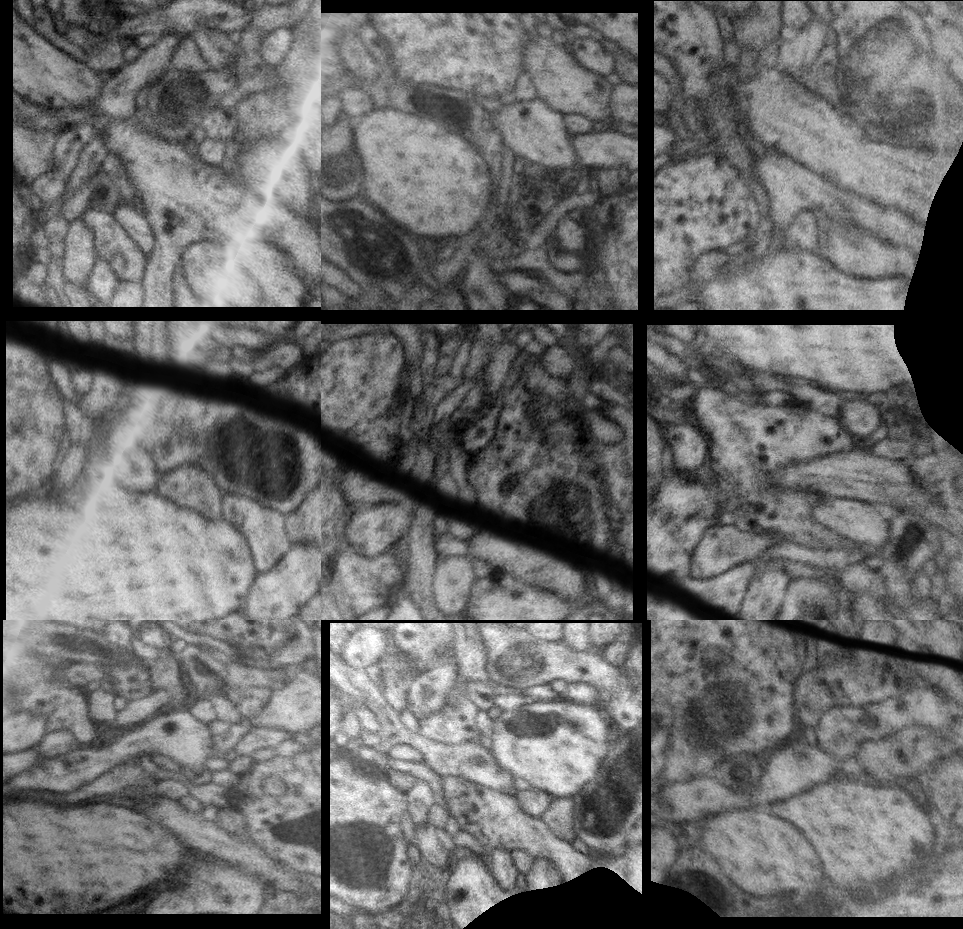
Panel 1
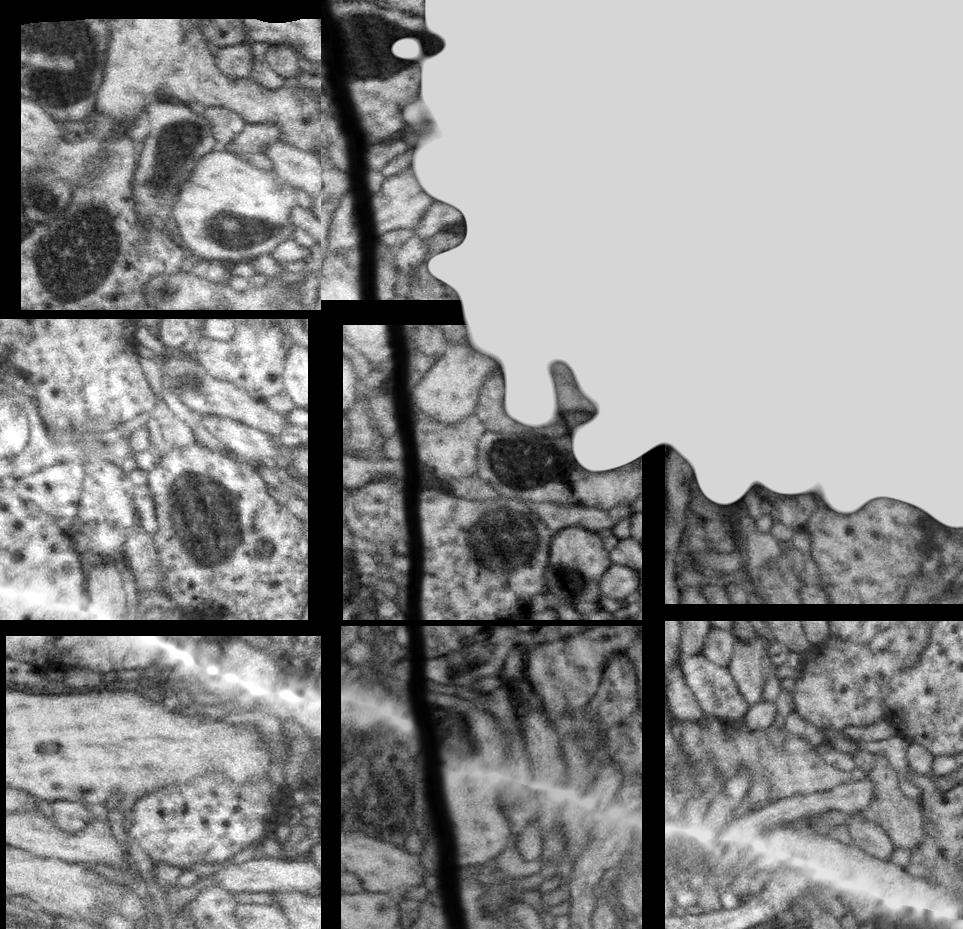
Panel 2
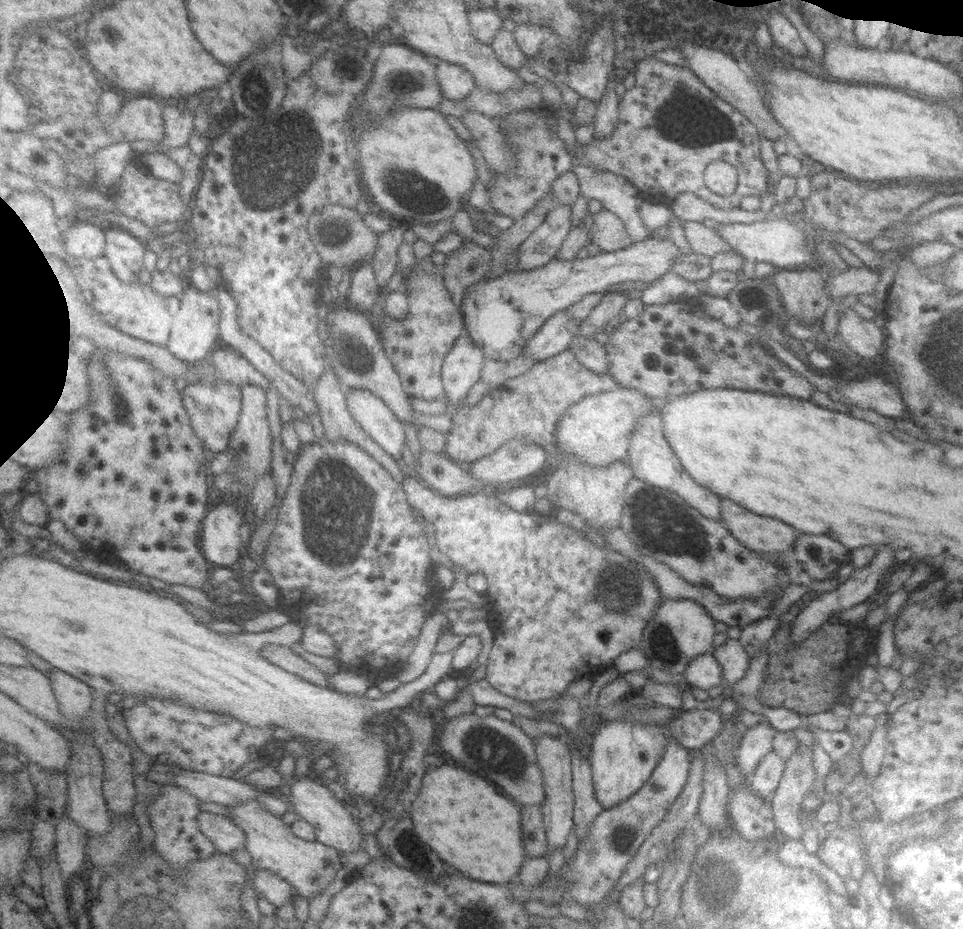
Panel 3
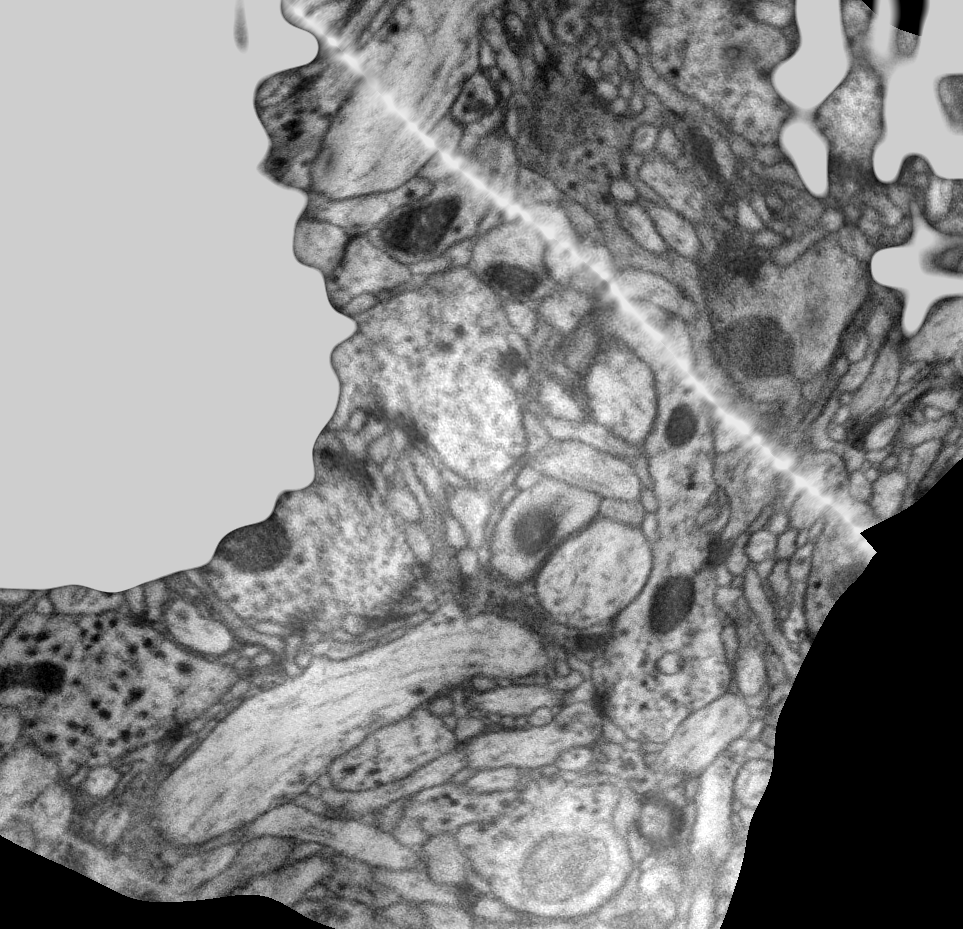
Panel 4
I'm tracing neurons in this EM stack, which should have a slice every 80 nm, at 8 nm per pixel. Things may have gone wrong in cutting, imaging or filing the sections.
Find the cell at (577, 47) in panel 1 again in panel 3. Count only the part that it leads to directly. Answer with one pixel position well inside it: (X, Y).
(273, 887)

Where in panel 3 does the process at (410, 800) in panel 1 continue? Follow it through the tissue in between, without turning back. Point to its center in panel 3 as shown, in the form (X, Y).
(607, 117)

